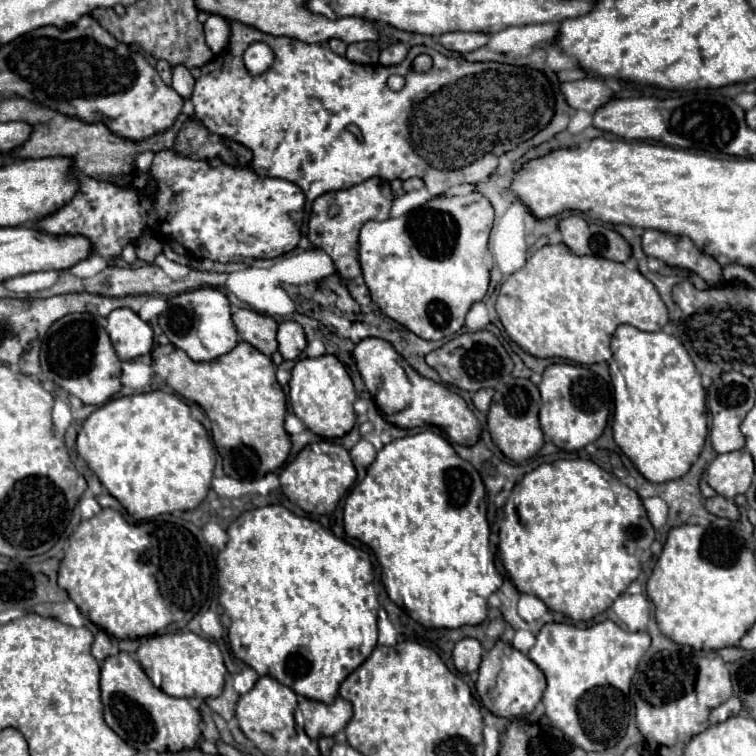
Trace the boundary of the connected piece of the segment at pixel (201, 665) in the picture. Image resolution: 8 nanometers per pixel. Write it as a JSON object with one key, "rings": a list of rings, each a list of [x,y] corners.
{"rings":[[[193,632],[169,634],[169,636],[147,636],[139,640],[137,660],[143,666],[145,674],[169,696],[181,698],[215,698],[223,692],[225,686],[225,664],[219,646],[203,636]]]}

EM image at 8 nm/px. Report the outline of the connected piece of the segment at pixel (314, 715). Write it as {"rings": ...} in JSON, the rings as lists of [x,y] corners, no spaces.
{"rings":[[[341,696],[333,704],[321,704],[309,698],[299,698],[295,722],[312,739],[335,736],[353,716],[353,708]]]}

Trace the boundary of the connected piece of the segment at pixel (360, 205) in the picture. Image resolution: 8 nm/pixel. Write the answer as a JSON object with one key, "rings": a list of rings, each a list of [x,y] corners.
{"rings":[[[369,178],[349,190],[327,192],[313,202],[313,212],[309,220],[309,242],[315,248],[321,248],[333,258],[333,264],[341,278],[351,280],[361,276],[359,266],[359,230],[367,220],[387,220],[393,202],[393,192],[387,182],[379,178]]]}

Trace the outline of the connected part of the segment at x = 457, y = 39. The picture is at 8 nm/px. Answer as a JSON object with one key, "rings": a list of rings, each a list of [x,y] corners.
{"rings":[[[449,32],[439,38],[439,44],[443,48],[447,48],[451,52],[459,52],[459,54],[473,52],[473,50],[485,46],[487,42],[489,42],[489,36],[479,34],[479,32]]]}

